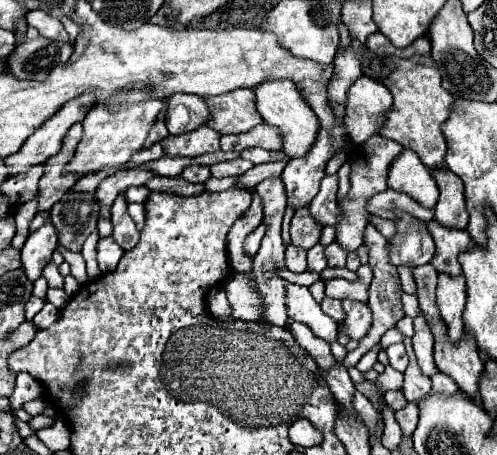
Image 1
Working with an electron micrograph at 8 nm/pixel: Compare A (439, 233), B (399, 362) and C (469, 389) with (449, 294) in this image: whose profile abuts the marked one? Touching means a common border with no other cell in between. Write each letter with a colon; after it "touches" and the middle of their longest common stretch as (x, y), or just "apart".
A: touches (449, 275)
B: apart
C: touches (447, 333)

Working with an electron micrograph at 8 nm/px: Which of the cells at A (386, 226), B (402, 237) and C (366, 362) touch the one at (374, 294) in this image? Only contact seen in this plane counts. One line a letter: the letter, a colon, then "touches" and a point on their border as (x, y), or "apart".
A: touches (379, 231)
B: touches (389, 255)
C: touches (364, 354)

